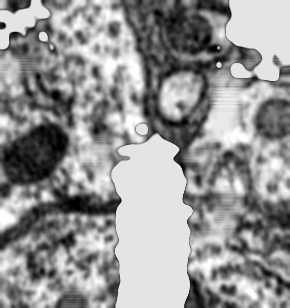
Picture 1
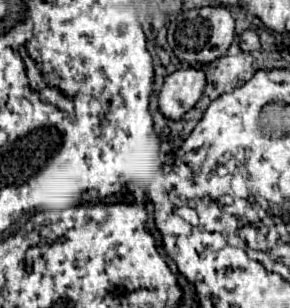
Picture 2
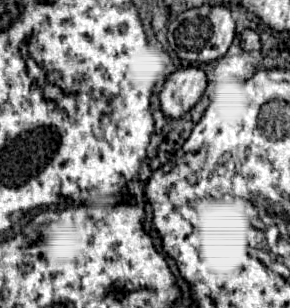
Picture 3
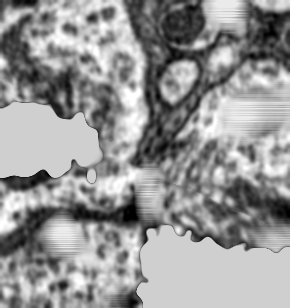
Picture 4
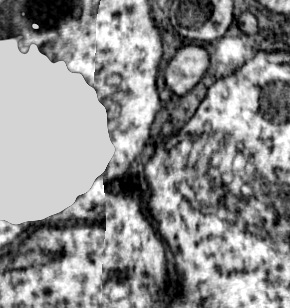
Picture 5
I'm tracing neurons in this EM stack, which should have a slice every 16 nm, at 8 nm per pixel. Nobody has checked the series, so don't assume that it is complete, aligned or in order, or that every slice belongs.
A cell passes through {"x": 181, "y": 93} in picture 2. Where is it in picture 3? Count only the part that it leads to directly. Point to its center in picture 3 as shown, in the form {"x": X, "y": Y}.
{"x": 181, "y": 91}

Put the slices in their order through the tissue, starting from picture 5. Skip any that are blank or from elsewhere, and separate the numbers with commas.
5, 4, 3, 2, 1

